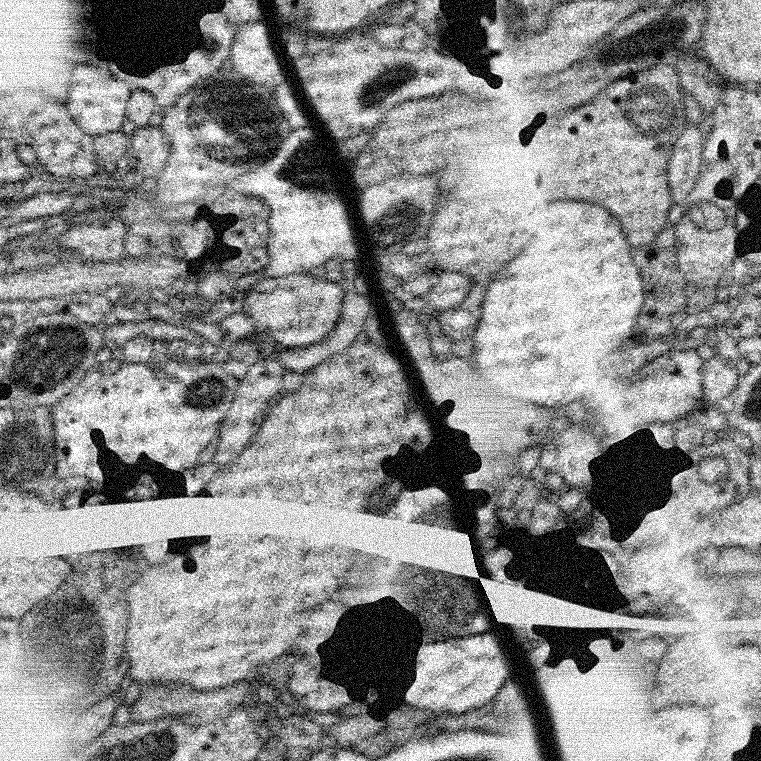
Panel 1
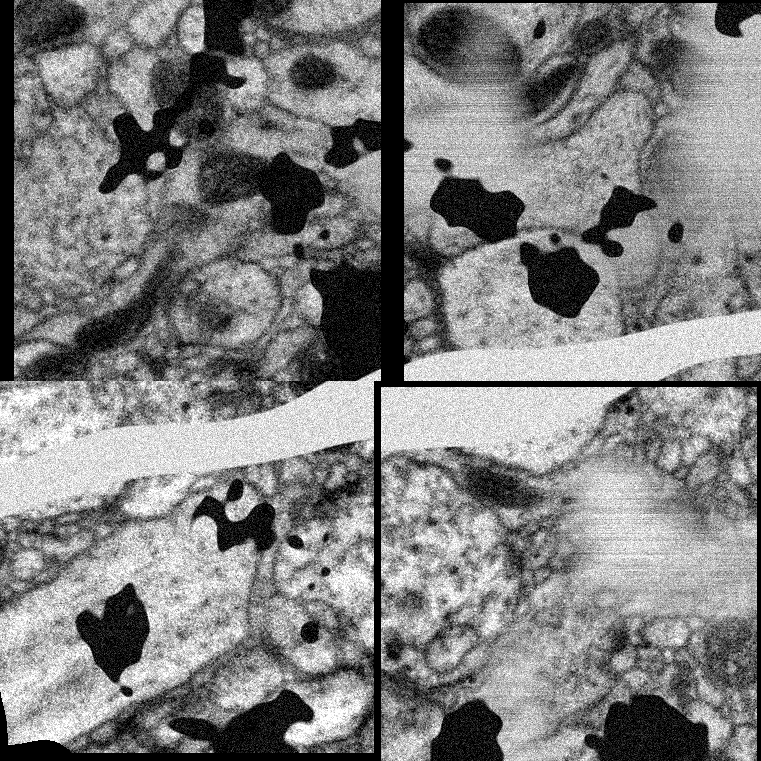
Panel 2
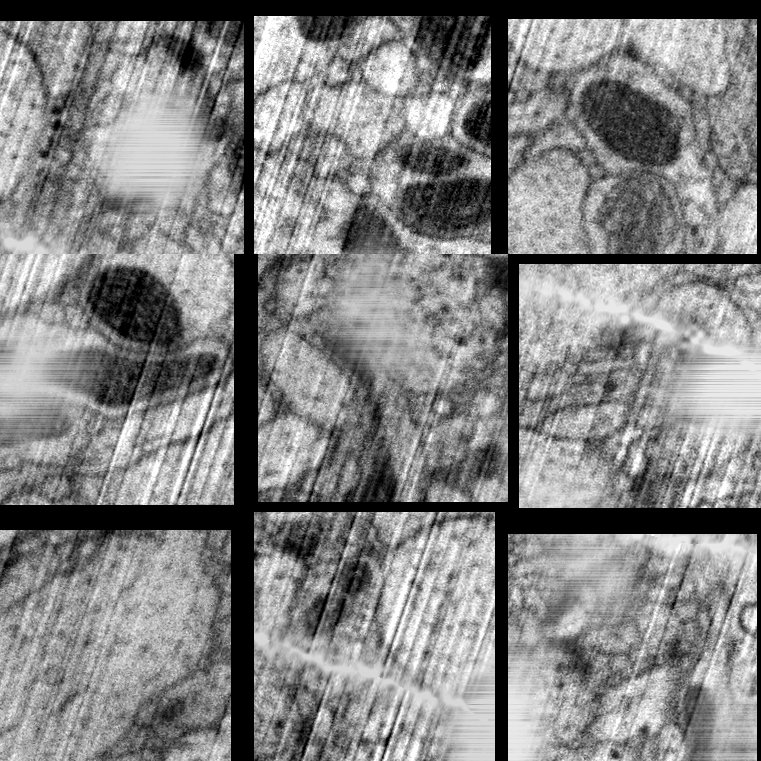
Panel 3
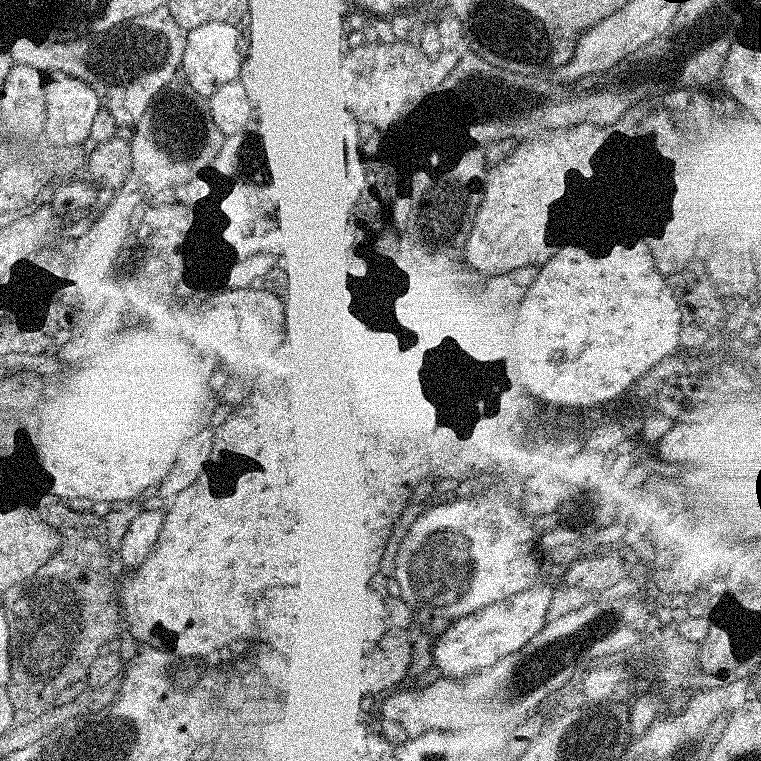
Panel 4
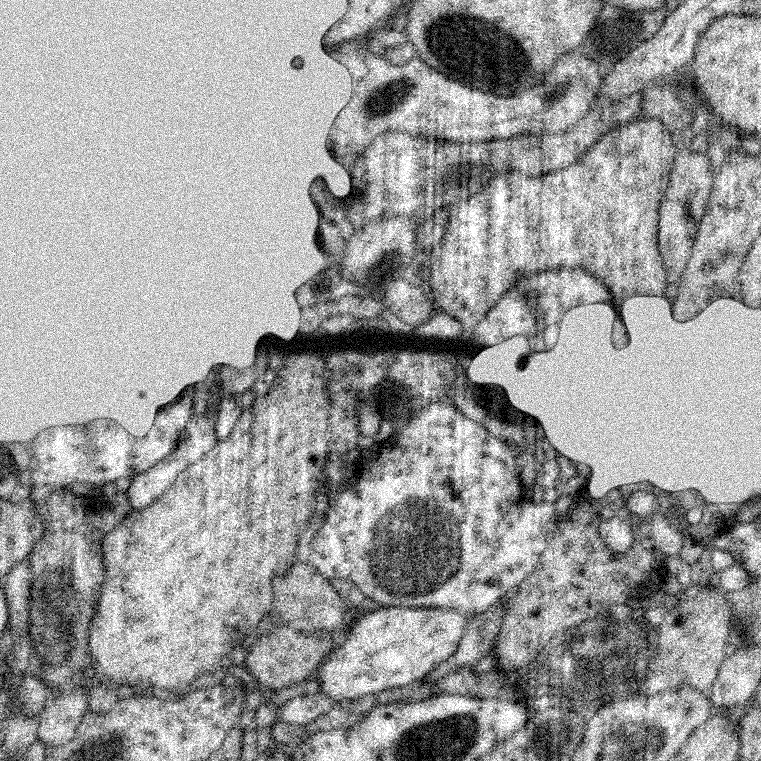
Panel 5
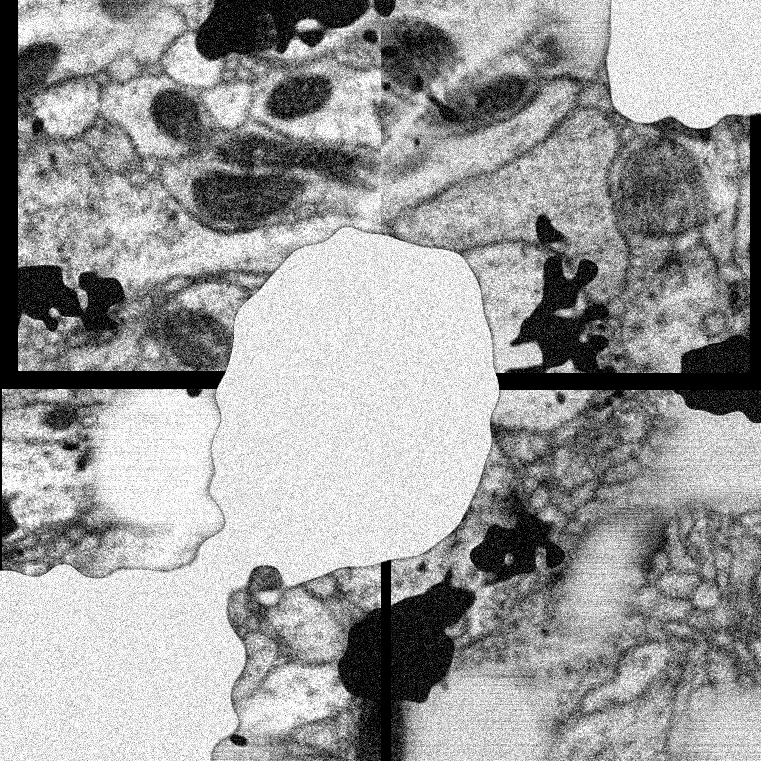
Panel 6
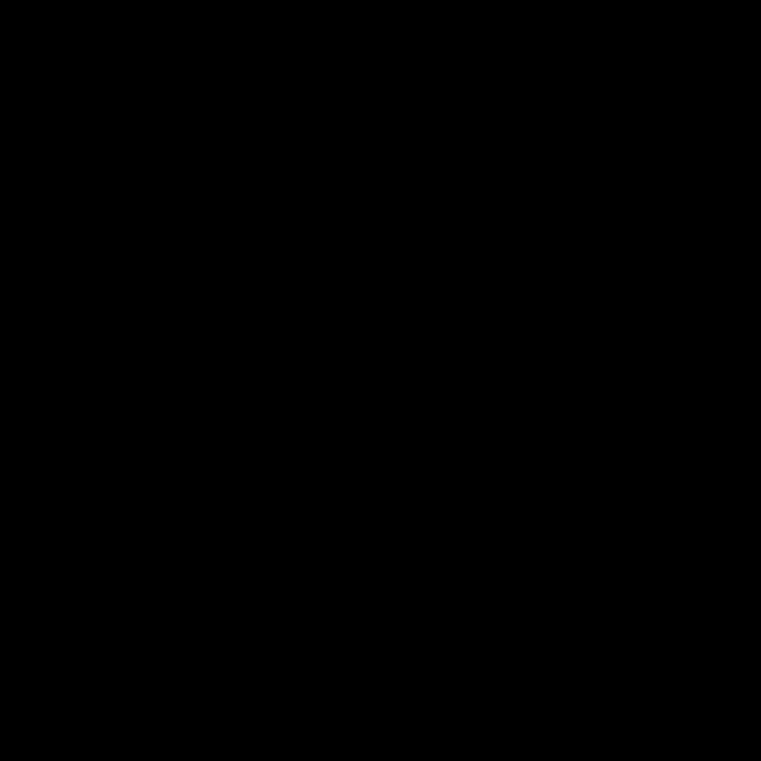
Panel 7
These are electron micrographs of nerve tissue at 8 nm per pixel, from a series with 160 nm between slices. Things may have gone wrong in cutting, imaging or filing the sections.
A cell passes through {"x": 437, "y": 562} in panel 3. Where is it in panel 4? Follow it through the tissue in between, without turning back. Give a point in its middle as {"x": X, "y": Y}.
{"x": 600, "y": 313}

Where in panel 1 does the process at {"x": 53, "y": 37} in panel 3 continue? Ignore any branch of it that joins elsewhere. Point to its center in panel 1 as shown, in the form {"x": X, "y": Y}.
{"x": 612, "y": 153}

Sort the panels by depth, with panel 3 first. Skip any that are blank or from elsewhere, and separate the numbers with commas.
3, 6, 2, 5, 1, 4

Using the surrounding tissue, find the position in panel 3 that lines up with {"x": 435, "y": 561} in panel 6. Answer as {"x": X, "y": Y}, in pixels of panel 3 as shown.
{"x": 434, "y": 308}

